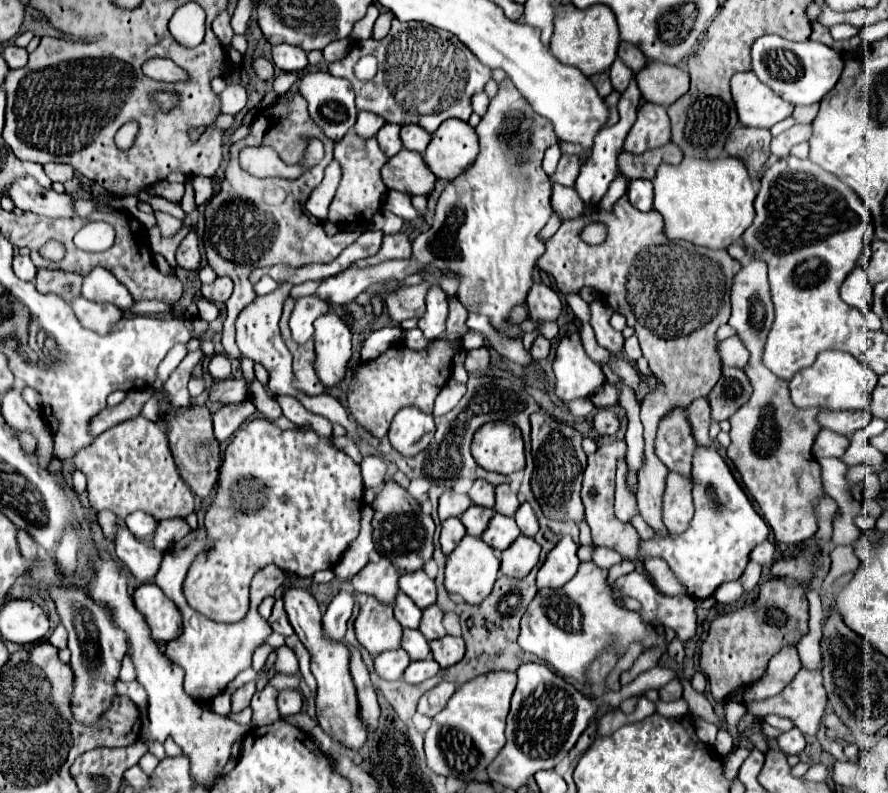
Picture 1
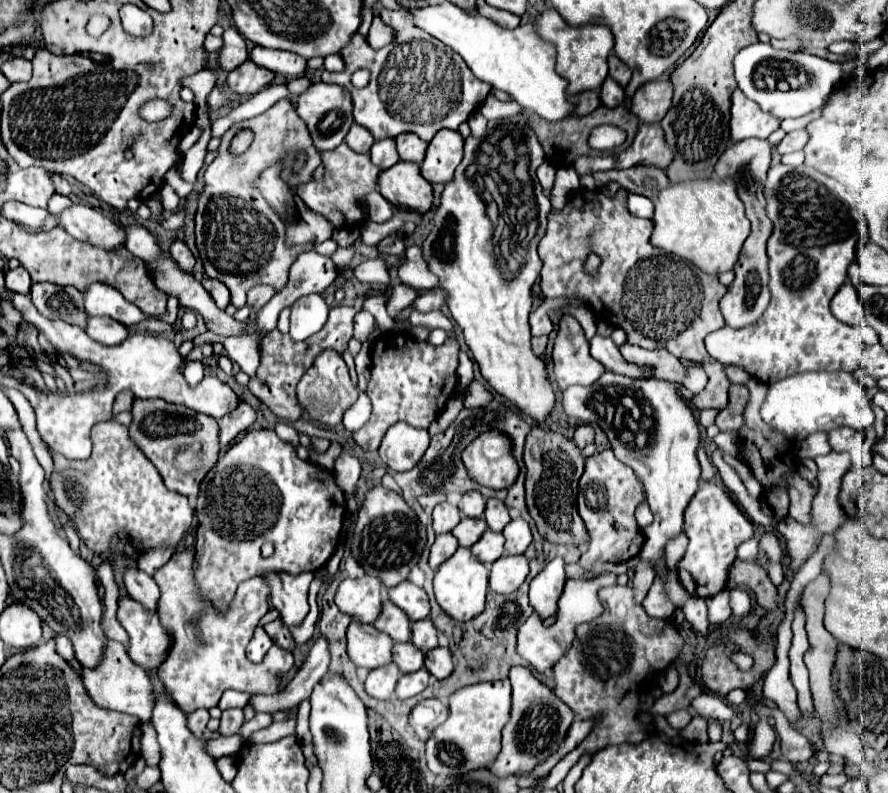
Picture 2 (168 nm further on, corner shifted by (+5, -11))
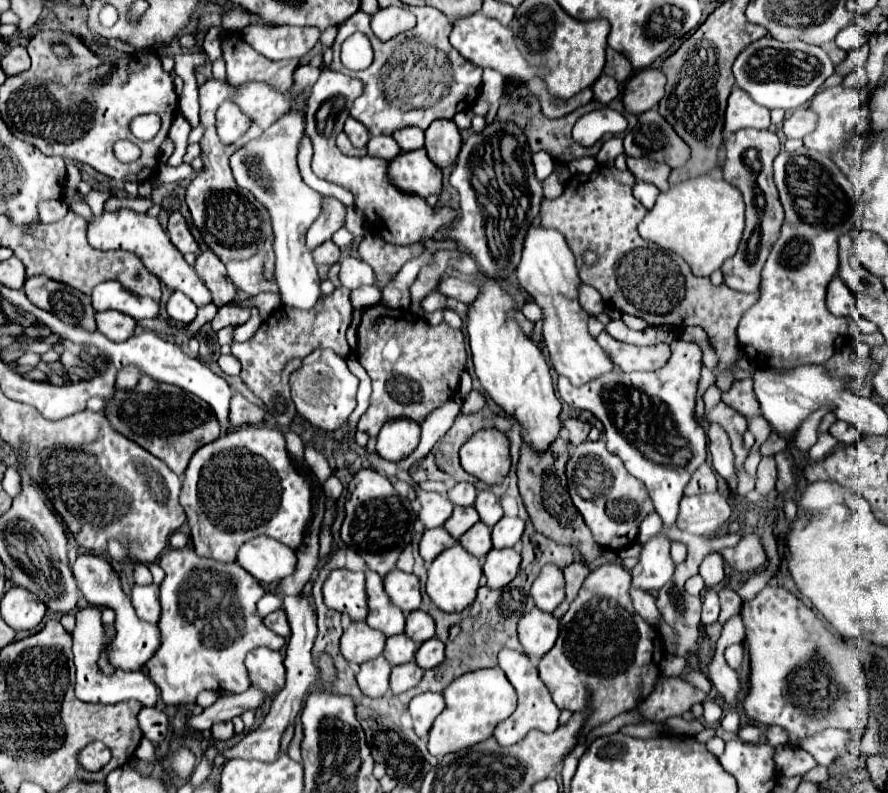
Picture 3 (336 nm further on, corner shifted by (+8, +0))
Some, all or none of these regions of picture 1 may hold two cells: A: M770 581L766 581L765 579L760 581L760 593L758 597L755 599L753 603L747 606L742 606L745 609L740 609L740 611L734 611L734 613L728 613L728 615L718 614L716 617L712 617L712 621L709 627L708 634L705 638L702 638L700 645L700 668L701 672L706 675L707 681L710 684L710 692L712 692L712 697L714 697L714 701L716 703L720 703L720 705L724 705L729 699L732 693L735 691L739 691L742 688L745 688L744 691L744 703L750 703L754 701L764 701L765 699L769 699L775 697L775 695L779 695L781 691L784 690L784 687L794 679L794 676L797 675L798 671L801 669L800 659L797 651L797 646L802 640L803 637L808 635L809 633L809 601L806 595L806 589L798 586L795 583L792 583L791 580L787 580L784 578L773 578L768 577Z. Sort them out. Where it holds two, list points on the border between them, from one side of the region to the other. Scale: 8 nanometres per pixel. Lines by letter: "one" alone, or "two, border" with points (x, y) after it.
A: two, border (796, 648), (790, 646), (783, 647), (768, 662), (763, 675), (745, 688)

